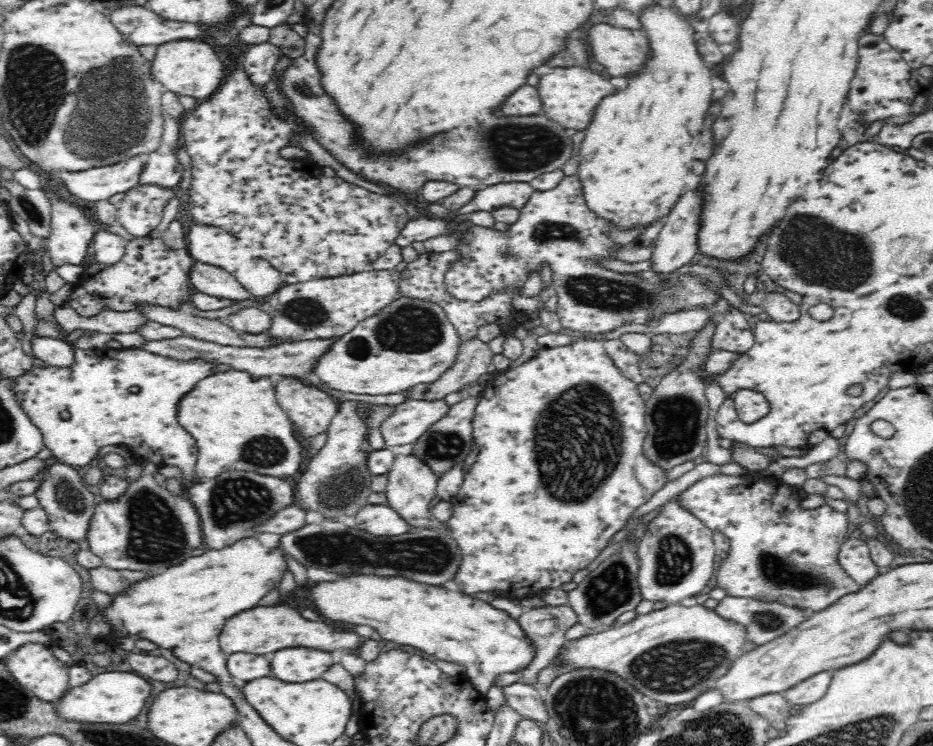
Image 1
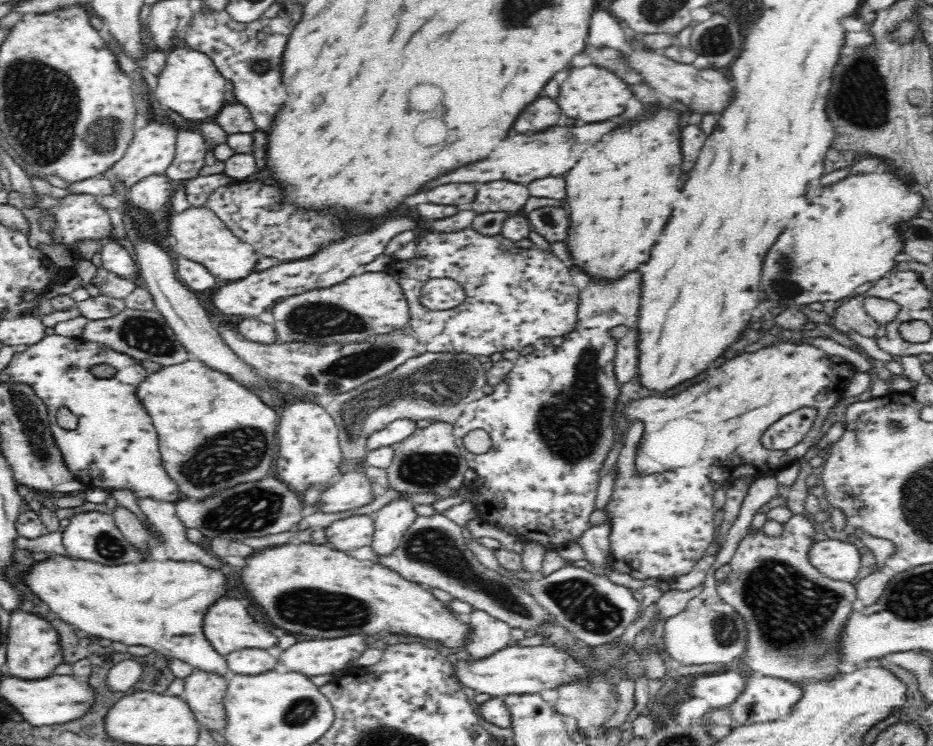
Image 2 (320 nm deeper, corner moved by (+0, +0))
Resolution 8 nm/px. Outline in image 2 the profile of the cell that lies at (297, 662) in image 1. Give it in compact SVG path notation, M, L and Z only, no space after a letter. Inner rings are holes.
M361 635L306 640L284 650L277 660L288 672L307 677L334 675L337 670L356 665L367 648L365 640Z

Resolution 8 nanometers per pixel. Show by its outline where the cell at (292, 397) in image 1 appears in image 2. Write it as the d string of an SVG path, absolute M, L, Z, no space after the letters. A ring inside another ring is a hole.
M288 398L289 404L284 406L277 426L279 448L273 475L288 484L290 490L299 495L314 486L328 488L330 480L339 474L338 465L342 460L336 421L325 410L323 401Z

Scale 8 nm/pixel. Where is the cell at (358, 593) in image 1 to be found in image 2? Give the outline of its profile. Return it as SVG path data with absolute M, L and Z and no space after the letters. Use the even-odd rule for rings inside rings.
M290 542L264 550L254 551L247 557L247 566L240 571L240 582L248 596L254 598L274 624L288 632L302 632L316 638L336 639L361 635L366 638L378 632L402 634L424 638L441 644L444 648L458 650L466 647L472 638L472 626L468 618L452 612L444 601L425 590L416 581L408 580L400 573L370 560L356 560L344 551L332 550L325 544Z

